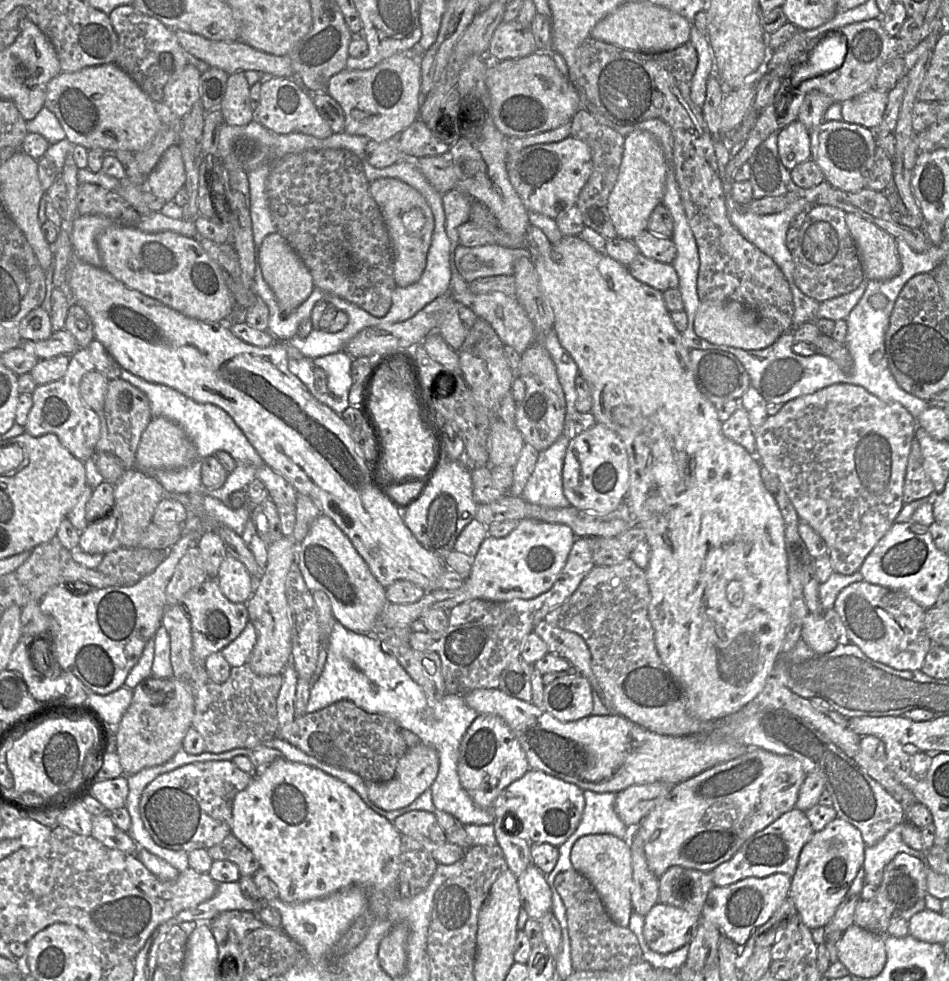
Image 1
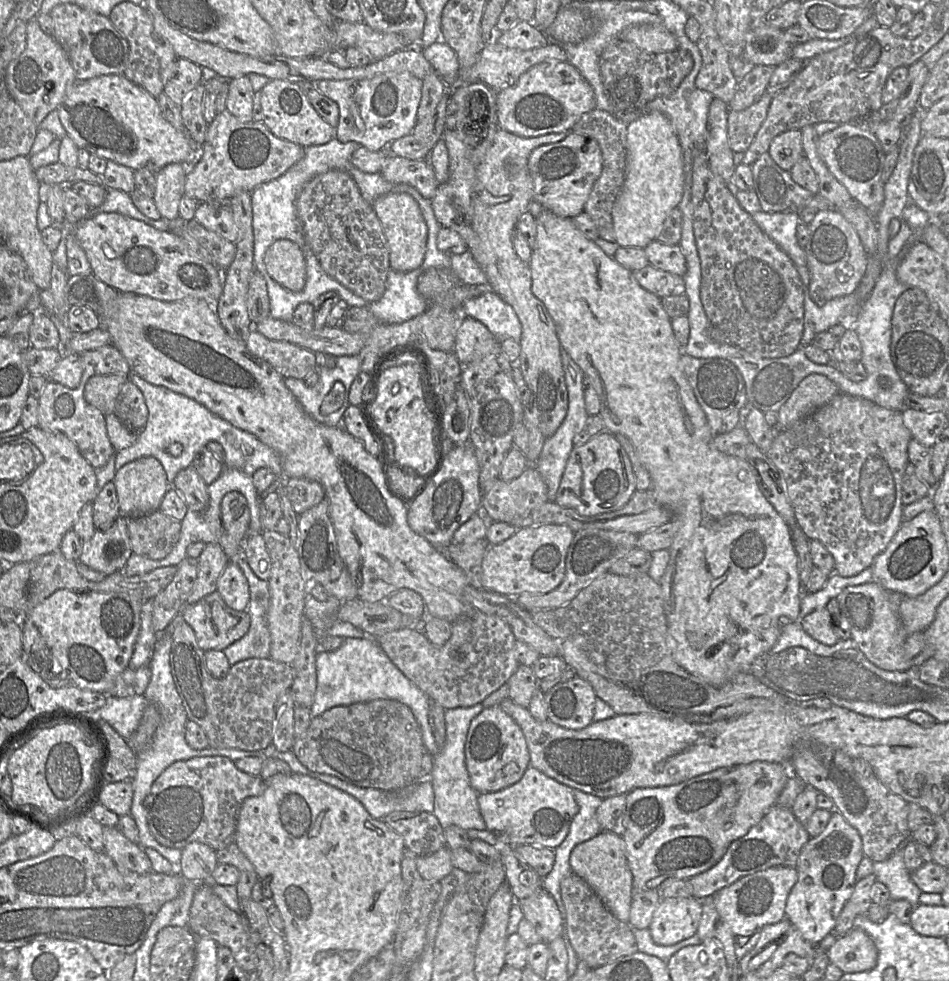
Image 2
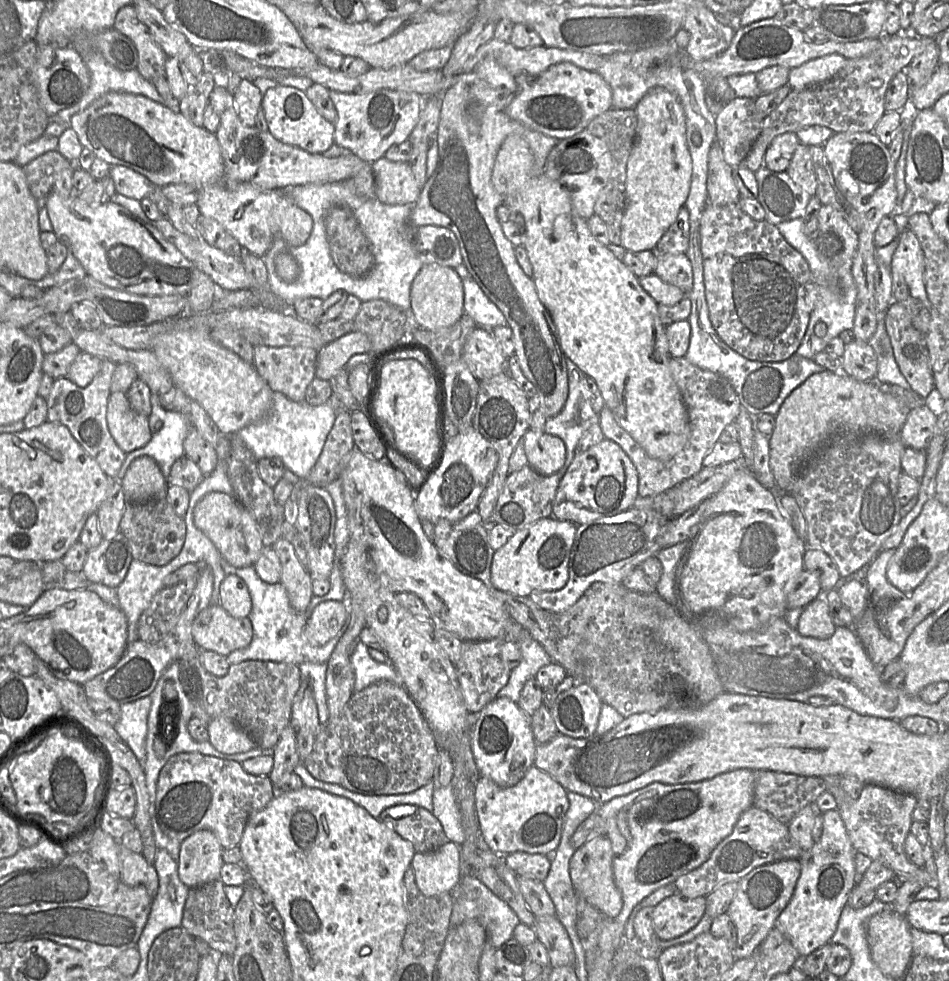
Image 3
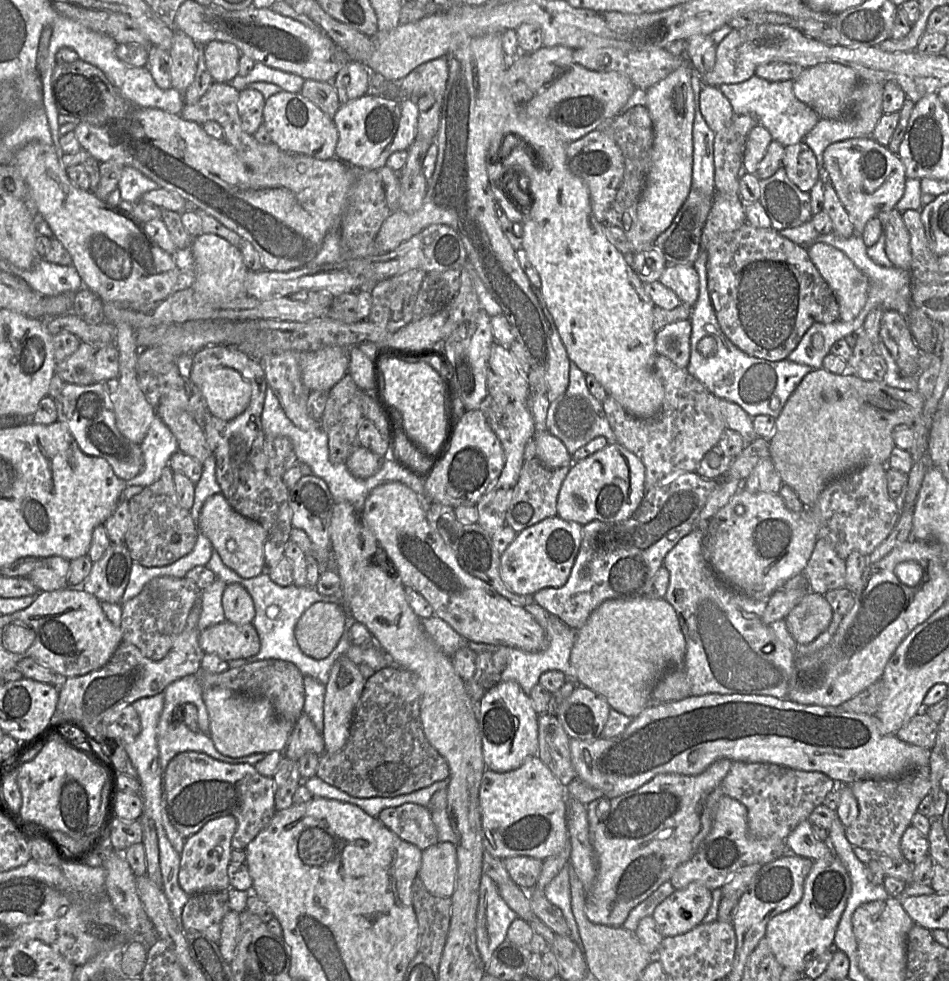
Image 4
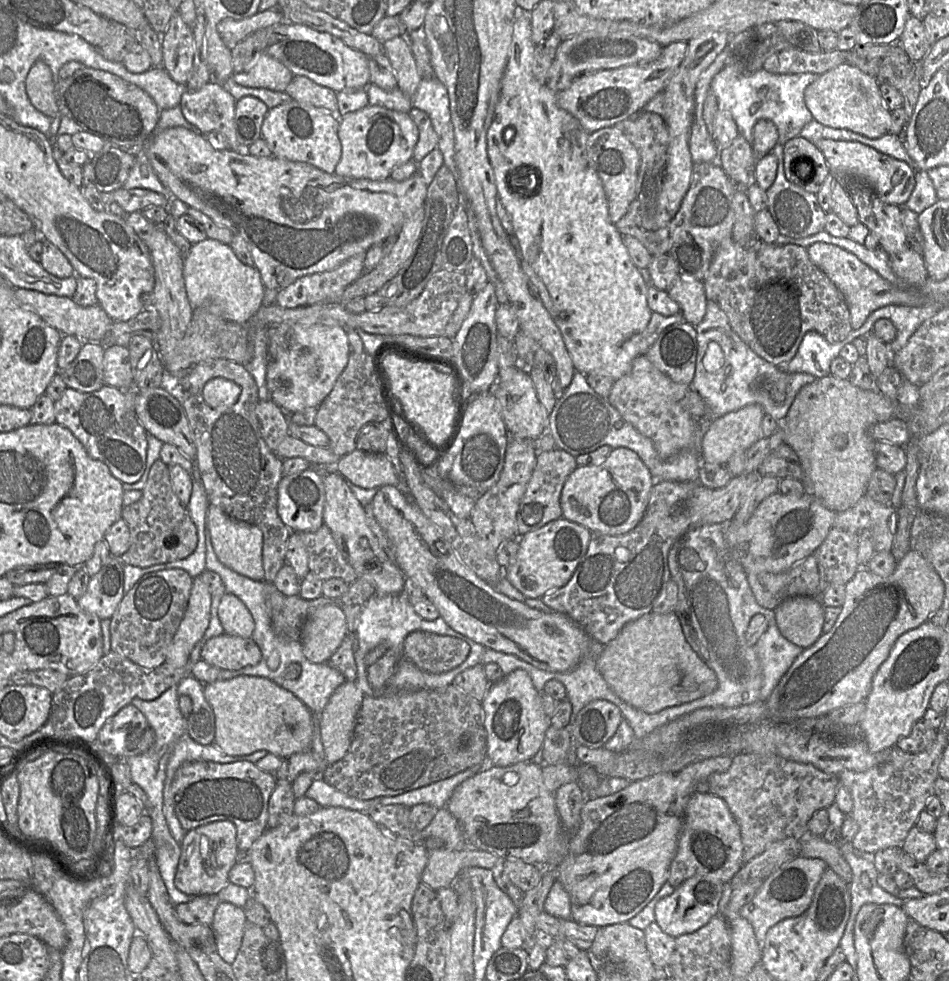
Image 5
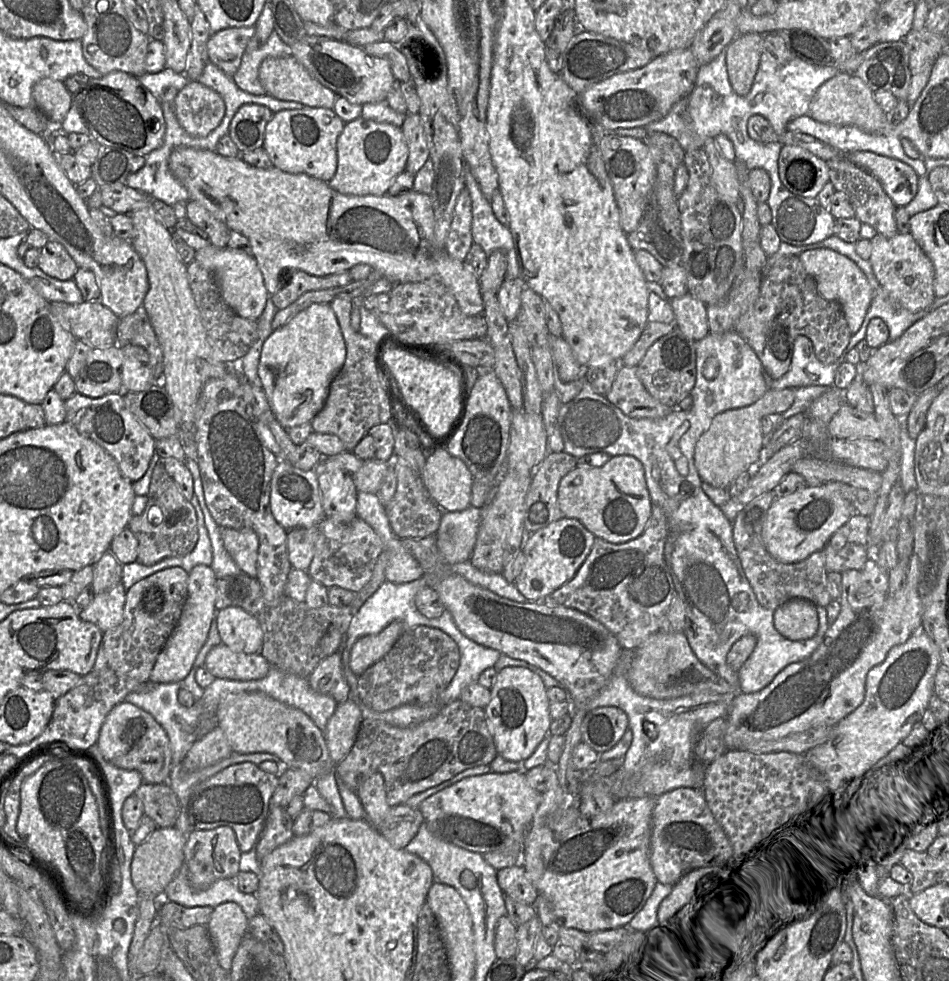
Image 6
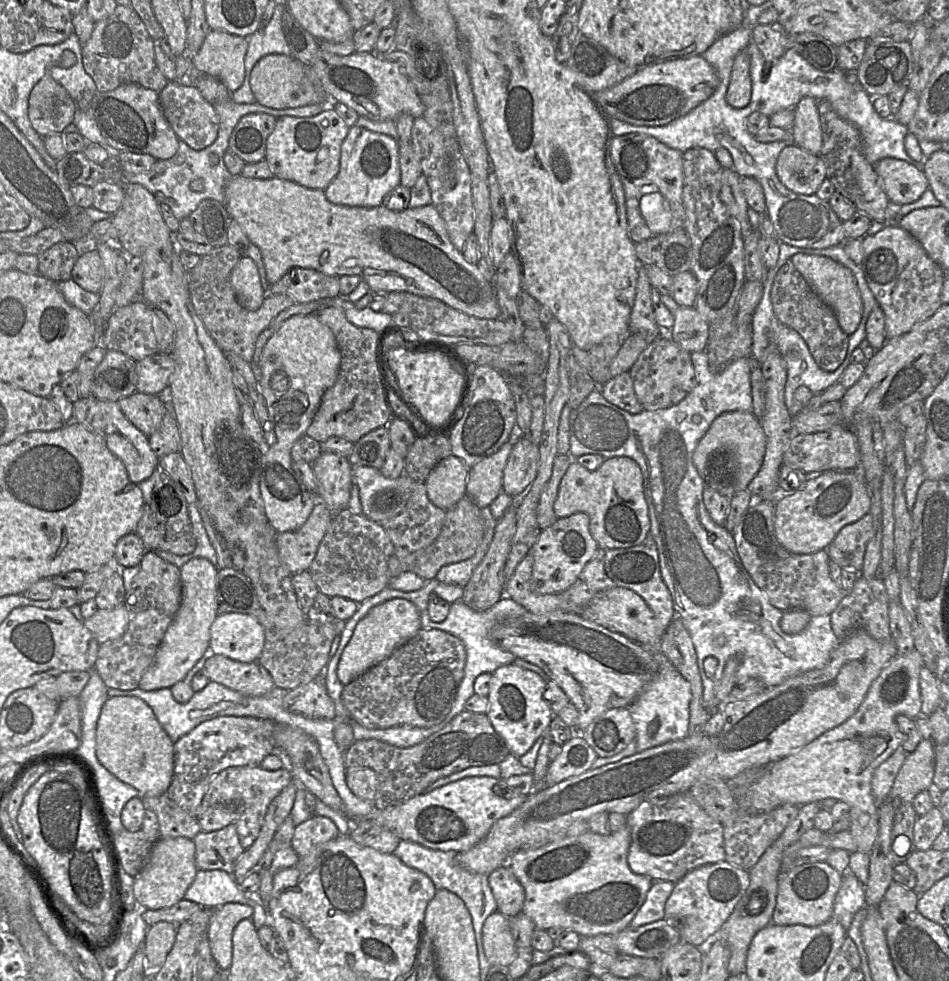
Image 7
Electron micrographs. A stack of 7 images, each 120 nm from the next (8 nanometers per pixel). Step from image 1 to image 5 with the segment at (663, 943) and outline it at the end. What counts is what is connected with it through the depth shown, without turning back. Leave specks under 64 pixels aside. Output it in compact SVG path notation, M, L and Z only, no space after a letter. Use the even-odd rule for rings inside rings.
M696 875L685 880L671 895L658 901L654 909L655 922L673 938L697 931L718 915L718 904L725 884L713 875Z

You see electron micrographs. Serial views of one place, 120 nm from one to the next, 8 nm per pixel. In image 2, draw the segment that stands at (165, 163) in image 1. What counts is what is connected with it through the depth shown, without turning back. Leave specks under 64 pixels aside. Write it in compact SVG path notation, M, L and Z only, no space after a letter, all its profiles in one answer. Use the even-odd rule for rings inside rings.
M179 163L168 164L155 174L156 189L153 201L164 220L179 217L179 204L184 195L187 174L187 164Z

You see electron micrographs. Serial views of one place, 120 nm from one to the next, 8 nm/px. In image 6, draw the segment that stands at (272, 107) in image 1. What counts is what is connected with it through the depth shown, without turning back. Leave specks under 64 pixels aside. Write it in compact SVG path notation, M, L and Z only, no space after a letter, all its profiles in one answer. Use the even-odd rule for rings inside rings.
M333 109L282 110L267 123L263 148L275 168L291 174L307 174L328 183L337 170L337 140L344 125Z

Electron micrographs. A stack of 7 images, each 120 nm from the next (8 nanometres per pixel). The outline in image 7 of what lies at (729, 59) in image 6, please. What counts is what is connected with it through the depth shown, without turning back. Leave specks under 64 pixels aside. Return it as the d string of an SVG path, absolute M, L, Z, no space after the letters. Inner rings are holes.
M746 49L740 51L733 60L731 77L726 93L726 101L733 108L746 107L751 99L750 56Z

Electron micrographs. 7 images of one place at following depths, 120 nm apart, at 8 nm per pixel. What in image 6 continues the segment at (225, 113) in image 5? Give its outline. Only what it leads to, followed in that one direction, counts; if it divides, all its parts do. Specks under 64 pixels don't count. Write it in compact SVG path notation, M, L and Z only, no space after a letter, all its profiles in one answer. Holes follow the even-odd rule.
M190 81L178 91L175 115L179 125L191 136L204 138L214 131L225 115L225 103L213 89Z

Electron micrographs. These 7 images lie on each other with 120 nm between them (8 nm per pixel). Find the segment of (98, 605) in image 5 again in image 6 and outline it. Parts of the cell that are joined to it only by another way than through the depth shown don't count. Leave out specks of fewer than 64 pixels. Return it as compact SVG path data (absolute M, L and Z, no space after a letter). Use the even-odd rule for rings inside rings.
M119 582L114 587L94 595L91 603L83 608L80 618L91 622L105 632L118 626L123 620L126 590Z

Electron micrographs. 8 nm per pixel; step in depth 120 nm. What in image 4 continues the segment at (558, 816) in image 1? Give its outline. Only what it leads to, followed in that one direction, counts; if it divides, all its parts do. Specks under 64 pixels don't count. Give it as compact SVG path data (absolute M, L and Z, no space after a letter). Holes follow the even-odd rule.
M538 756L528 757L517 769L496 772L486 769L479 789L479 807L485 852L505 859L528 856L544 861L567 847L566 792L551 770Z

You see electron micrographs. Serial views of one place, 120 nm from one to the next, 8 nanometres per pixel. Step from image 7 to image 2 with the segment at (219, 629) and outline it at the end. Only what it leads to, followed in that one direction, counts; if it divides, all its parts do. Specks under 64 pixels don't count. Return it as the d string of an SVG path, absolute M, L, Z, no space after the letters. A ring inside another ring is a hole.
M228 562L217 581L216 590L227 606L246 611L250 602L248 581L236 563Z

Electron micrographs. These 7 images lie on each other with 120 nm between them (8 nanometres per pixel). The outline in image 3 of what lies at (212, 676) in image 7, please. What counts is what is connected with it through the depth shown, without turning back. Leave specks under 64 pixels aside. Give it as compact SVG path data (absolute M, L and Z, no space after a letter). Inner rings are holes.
M210 604L194 619L191 633L200 650L228 656L251 643L253 628L248 617L232 617L220 604Z

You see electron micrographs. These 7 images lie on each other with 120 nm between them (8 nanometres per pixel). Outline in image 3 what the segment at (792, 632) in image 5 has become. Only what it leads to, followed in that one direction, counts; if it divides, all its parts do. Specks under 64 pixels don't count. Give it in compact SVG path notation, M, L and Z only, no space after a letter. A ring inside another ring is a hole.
M819 593L809 605L803 608L797 626L800 635L825 640L835 633L837 626L832 621L824 594L826 593Z

